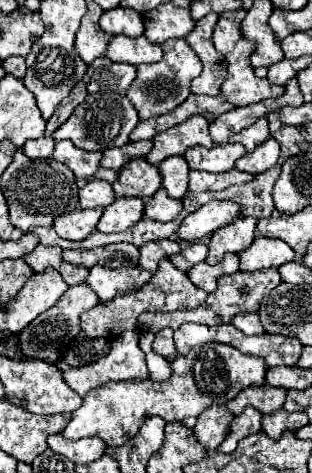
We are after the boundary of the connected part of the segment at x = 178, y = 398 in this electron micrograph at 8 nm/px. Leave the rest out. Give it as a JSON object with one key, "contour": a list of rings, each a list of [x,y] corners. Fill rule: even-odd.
{"contour":[[[164,328],[156,334],[154,342],[152,342],[152,350],[156,354],[160,354],[162,358],[166,358],[166,362],[172,368],[172,376],[164,382],[156,382],[148,376],[148,380],[144,382],[106,382],[104,386],[98,386],[96,390],[90,390],[84,398],[82,398],[82,406],[78,410],[72,412],[72,420],[66,424],[66,428],[62,430],[62,434],[70,440],[76,438],[84,438],[84,436],[98,436],[102,438],[108,446],[122,446],[128,438],[134,438],[140,430],[140,426],[144,424],[146,418],[150,416],[160,416],[166,422],[176,422],[188,416],[198,416],[202,410],[206,410],[212,404],[226,404],[228,400],[232,400],[240,390],[248,388],[248,386],[262,386],[264,384],[264,374],[266,374],[266,362],[258,356],[250,356],[244,354],[240,350],[236,350],[234,346],[228,344],[218,344],[218,342],[206,342],[204,346],[194,346],[186,356],[178,354],[175,349],[174,332],[170,328]]]}

